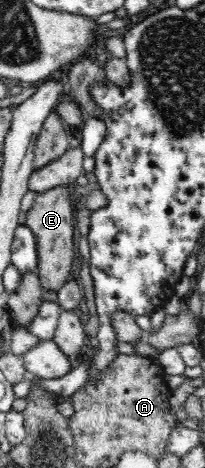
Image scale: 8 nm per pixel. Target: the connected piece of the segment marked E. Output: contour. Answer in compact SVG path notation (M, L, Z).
M59 186L38 193L31 209L27 212L27 224L36 237L36 257L38 257L37 278L44 291L57 293L59 288L70 280L72 260L74 260L74 217L70 202L78 199L76 189L68 191L68 187Z

